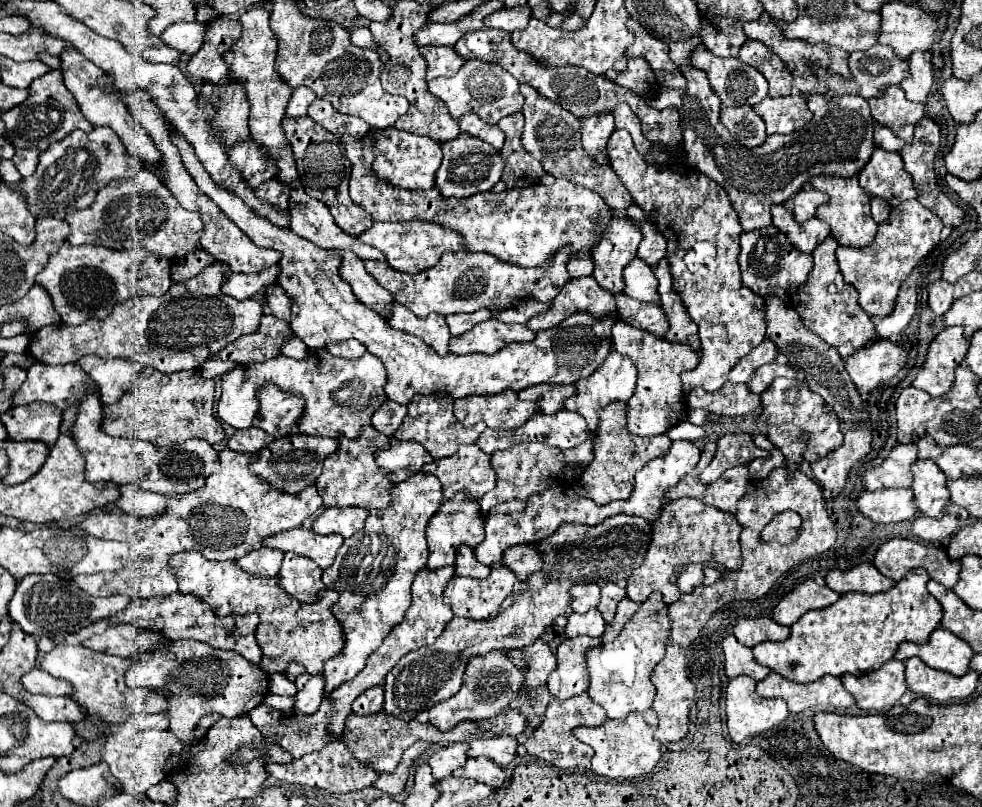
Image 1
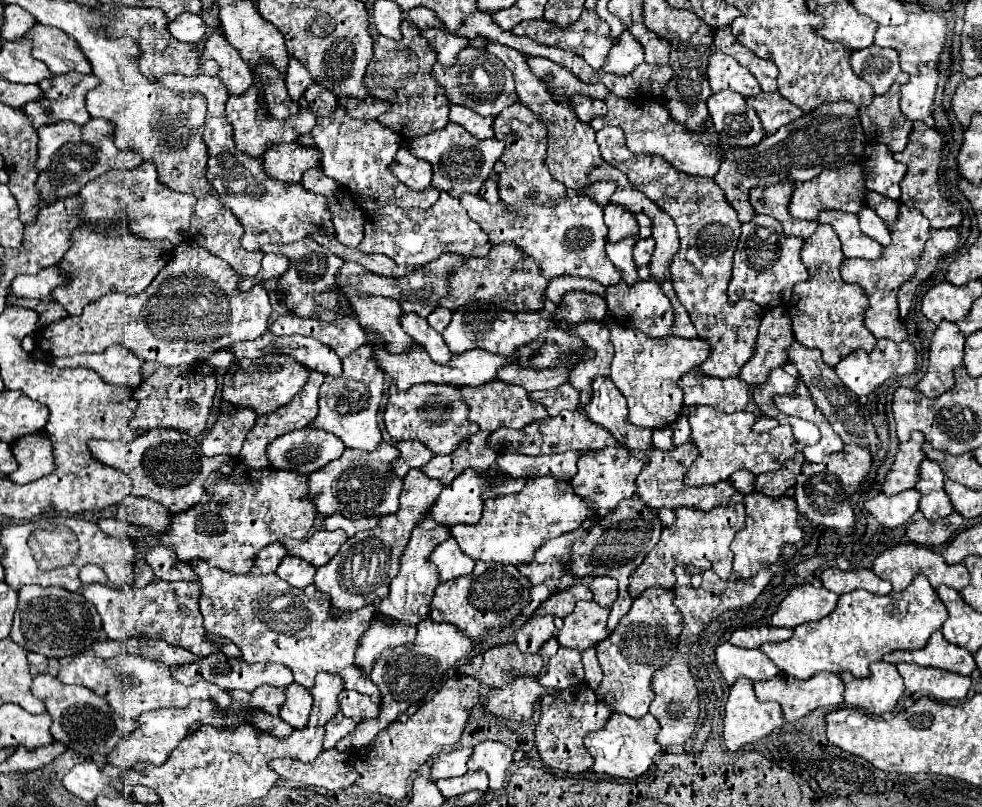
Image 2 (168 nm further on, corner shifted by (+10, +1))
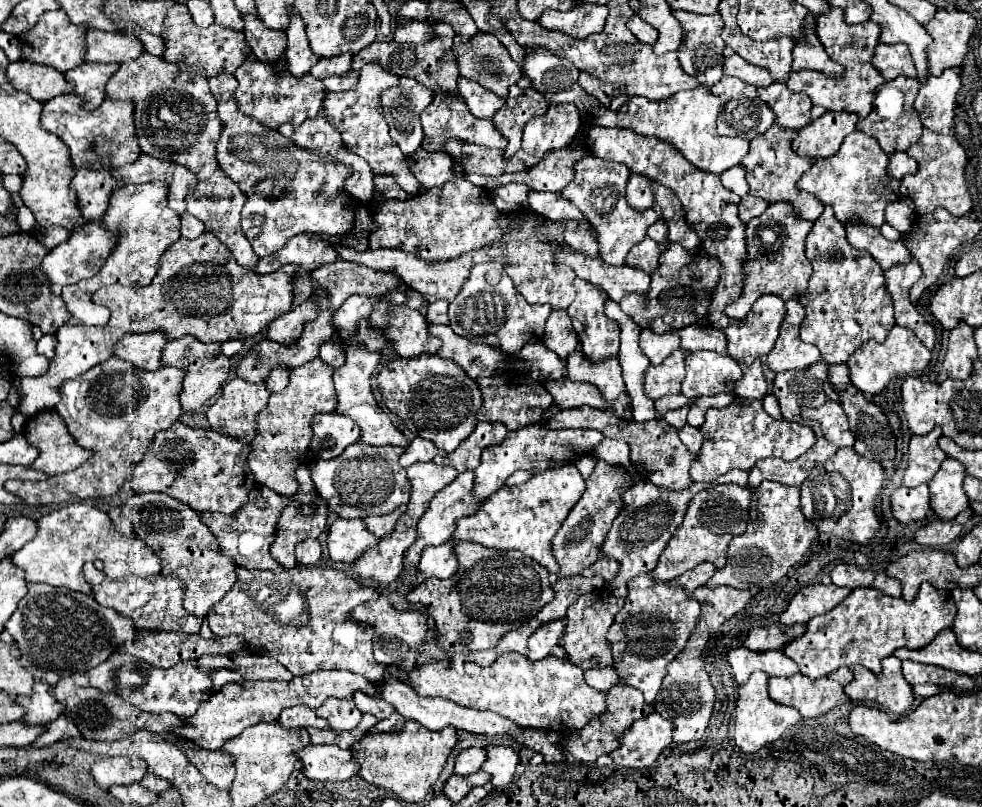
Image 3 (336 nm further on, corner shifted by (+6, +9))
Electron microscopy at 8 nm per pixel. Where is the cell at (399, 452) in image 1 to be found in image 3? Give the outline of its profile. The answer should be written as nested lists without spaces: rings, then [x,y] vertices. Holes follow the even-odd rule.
[[[414,438],[406,452],[400,456],[400,464],[408,468],[414,462],[430,462],[434,456],[444,456],[444,450],[438,450],[430,440],[424,438]]]

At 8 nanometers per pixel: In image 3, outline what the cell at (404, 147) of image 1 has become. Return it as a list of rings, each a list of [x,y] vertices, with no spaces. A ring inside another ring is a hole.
[[[418,148],[410,158],[406,158],[410,172],[416,176],[416,180],[424,188],[436,188],[444,182],[452,180],[452,158],[442,152],[426,152],[424,148]]]

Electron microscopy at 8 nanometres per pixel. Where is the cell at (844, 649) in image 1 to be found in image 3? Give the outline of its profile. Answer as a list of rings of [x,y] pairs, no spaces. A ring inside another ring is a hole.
[[[924,582],[916,594],[914,600],[906,602],[904,598],[892,598],[886,596],[874,588],[854,588],[850,592],[850,596],[846,596],[846,602],[842,602],[842,606],[836,606],[834,610],[830,610],[830,614],[822,614],[822,618],[812,618],[806,624],[806,634],[802,634],[802,638],[794,638],[794,642],[788,642],[782,648],[782,654],[786,654],[790,660],[796,662],[796,666],[800,668],[802,674],[810,676],[810,678],[820,678],[824,674],[830,674],[836,668],[842,666],[866,666],[868,670],[872,670],[874,674],[878,674],[882,670],[880,660],[890,656],[896,648],[924,648],[926,644],[930,644],[936,634],[942,628],[952,626],[952,620],[956,616],[956,604],[950,596],[950,592],[946,590],[938,590],[932,584]]]

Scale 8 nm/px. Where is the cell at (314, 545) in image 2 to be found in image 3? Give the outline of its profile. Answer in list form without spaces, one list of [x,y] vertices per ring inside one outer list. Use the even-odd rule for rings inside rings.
[[[336,518],[328,530],[328,552],[334,562],[354,562],[366,548],[378,544],[378,536],[366,530],[362,520]]]

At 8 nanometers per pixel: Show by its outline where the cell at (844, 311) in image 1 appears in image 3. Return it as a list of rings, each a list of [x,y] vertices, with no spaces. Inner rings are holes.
[[[830,206],[824,208],[806,238],[806,256],[814,266],[814,274],[808,282],[806,294],[798,298],[806,308],[800,338],[814,344],[828,364],[846,362],[850,354],[870,338],[884,342],[894,326],[894,312],[890,294],[884,286],[882,268],[866,250],[856,250],[848,244],[844,224],[838,222]]]

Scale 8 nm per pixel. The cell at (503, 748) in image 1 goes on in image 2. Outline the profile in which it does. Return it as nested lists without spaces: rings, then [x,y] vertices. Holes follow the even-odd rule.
[[[482,742],[474,746],[474,754],[468,762],[468,770],[484,770],[490,776],[490,788],[498,790],[504,784],[506,770],[514,760],[514,750],[500,742]]]

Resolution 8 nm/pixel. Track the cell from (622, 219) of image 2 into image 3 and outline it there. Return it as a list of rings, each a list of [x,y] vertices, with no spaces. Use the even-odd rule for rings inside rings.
[[[630,174],[628,186],[626,186],[626,202],[630,202],[634,210],[648,210],[654,204],[650,178],[644,178],[640,174]]]

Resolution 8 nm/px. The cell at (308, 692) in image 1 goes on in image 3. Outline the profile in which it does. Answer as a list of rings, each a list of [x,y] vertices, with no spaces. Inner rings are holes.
[[[294,706],[282,710],[278,724],[284,728],[328,728],[328,722],[324,718],[318,718],[316,712],[308,706]]]

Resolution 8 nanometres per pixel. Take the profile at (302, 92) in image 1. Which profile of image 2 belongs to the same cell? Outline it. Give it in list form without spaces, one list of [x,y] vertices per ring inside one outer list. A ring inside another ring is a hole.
[[[290,56],[288,62],[288,70],[286,70],[286,88],[288,88],[288,96],[298,102],[298,98],[304,94],[306,86],[310,86],[310,82],[314,82],[312,74],[308,72],[308,68],[302,66],[300,60],[296,60],[294,56]]]

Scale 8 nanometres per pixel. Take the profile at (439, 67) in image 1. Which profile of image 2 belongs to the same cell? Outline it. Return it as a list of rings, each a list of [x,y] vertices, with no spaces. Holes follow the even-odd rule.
[[[428,28],[420,34],[430,42],[434,52],[438,54],[438,62],[442,62],[444,66],[452,66],[458,60],[458,52],[464,50],[468,44],[466,38],[454,36],[442,28]]]

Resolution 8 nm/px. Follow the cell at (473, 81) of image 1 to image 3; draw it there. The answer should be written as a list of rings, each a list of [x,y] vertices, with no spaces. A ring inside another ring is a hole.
[[[478,32],[470,42],[462,44],[462,42],[454,42],[452,46],[454,50],[454,60],[458,64],[458,70],[460,70],[460,78],[466,78],[466,80],[474,80],[478,82],[480,86],[484,86],[486,90],[506,98],[508,94],[508,88],[512,84],[518,84],[518,80],[522,78],[522,70],[520,66],[510,58],[508,50],[498,42],[498,38],[494,38],[492,34],[488,32]]]

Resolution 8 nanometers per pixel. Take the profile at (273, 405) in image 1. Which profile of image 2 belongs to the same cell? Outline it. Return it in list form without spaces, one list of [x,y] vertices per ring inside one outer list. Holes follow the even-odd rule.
[[[266,354],[256,360],[234,360],[222,380],[222,400],[238,406],[254,406],[256,414],[270,414],[270,410],[284,406],[298,390],[302,390],[310,372],[312,370],[308,366],[302,366],[288,354]]]

